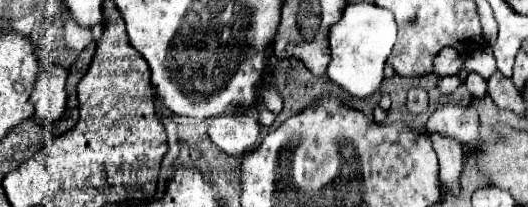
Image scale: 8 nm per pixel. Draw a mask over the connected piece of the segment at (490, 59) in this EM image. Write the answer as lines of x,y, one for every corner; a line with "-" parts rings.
481,47
481,49
473,51
473,53
465,59
465,67
461,69
459,79
463,81
463,79
465,79
465,75
467,75
469,71
475,71
475,73
479,73
483,79
489,79
489,77
497,71
493,51
491,51
489,47

